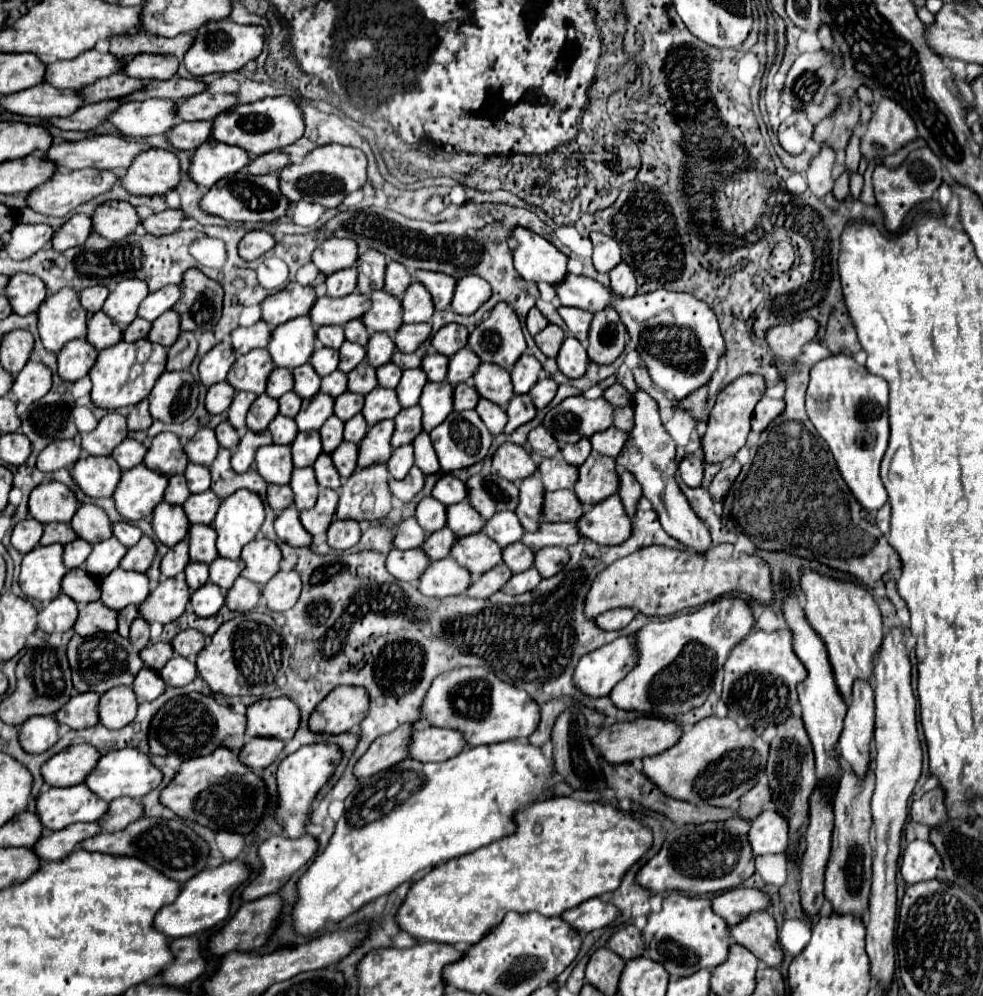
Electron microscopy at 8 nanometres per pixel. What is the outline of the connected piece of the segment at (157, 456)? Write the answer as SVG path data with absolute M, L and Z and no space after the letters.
M159 433L157 437L153 437L143 463L151 471L157 471L169 477L169 475L183 473L189 461L175 433Z

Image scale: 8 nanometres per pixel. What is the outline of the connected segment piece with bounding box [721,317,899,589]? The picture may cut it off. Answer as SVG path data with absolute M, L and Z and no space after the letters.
M805 317L791 325L777 325L777 327L767 329L765 341L769 345L769 351L773 353L773 363L779 369L781 379L787 385L785 397L783 397L785 409L777 419L773 419L767 431L759 435L757 445L753 445L749 451L751 453L749 461L743 465L739 477L721 499L723 517L729 519L737 531L745 533L755 543L757 549L781 551L781 553L789 553L801 559L817 561L829 569L847 573L855 577L859 583L863 583L865 587L873 589L873 587L881 587L883 573L899 569L899 563L897 563L897 555L887 545L887 539L875 527L873 515L869 515L867 511L861 511L861 505L853 499L853 495L849 495L849 489L845 487L835 467L835 461L827 443L817 435L817 429L813 427L813 423L809 421L805 413L805 391L807 391L811 367L799 365L797 361L803 353L803 345L813 341L817 333L819 333L819 323L811 317Z

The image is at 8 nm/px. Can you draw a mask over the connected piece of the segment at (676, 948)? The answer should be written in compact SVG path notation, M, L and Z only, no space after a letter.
M673 891L663 899L659 913L649 913L647 925L643 929L643 953L645 957L661 963L669 975L685 977L699 969L713 969L723 963L729 947L727 937L727 923L711 911L709 899L695 899Z

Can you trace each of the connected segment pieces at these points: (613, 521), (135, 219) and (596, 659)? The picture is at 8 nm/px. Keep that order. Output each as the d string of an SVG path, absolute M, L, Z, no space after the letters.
M611 495L577 519L577 531L583 539L599 545L617 545L631 535L631 521L625 515L617 495Z
M107 201L95 209L95 213L91 215L91 221L93 221L93 227L91 227L93 233L109 241L117 241L117 239L123 239L125 235L131 235L141 219L129 203Z
M635 635L615 639L613 643L591 651L581 657L573 673L575 689L587 697L605 697L609 691L633 669L633 643Z

